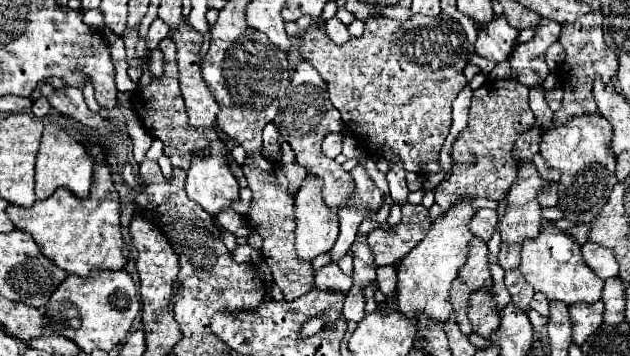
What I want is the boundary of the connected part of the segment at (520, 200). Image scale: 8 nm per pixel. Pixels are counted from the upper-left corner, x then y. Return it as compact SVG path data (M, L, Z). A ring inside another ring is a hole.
M521 163L519 165L519 175L517 181L511 185L509 195L507 195L507 207L505 207L505 215L501 217L499 223L499 233L501 233L501 251L499 251L499 265L509 271L519 267L519 253L521 253L521 245L523 241L529 237L537 237L537 231L541 227L541 205L537 201L537 193L541 189L545 189L549 185L549 181L545 181L539 173L537 167L533 163Z

